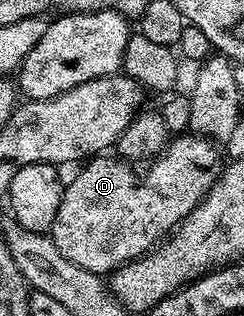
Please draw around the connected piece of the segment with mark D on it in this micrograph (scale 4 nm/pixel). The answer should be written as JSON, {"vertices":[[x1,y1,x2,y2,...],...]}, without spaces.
{"vertices":[[181,133,170,138,160,155,148,164,149,171,142,175,133,172,134,164,120,157,93,157,73,180,68,180,62,193,62,204,51,230,51,238,59,253,67,261,75,261,83,269,102,277,108,276,131,259,139,259,149,254,166,237,177,230,177,226,189,216,191,209,203,201,213,182,223,170,222,152,212,139,196,133]]}

